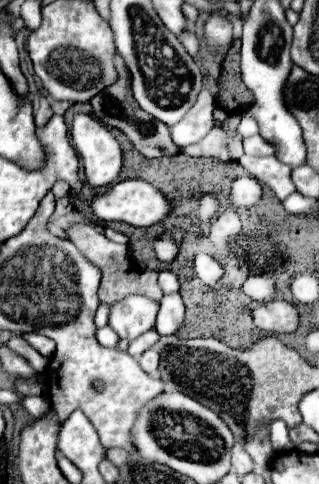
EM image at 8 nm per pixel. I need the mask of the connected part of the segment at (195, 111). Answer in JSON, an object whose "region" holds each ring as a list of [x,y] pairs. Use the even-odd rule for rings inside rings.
{"region":[[[204,88],[198,94],[196,104],[186,112],[186,116],[170,128],[172,140],[176,146],[188,146],[198,142],[202,136],[206,136],[212,130],[212,112],[216,108],[214,96]]]}

